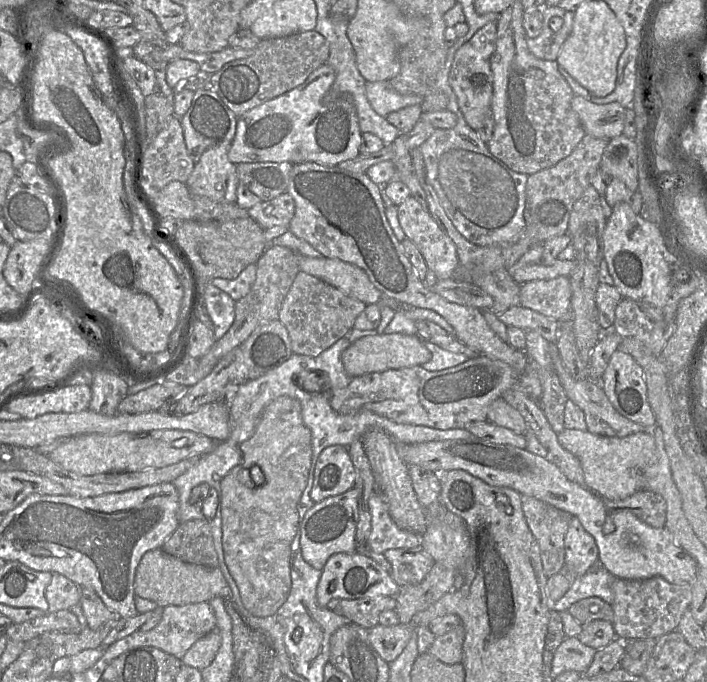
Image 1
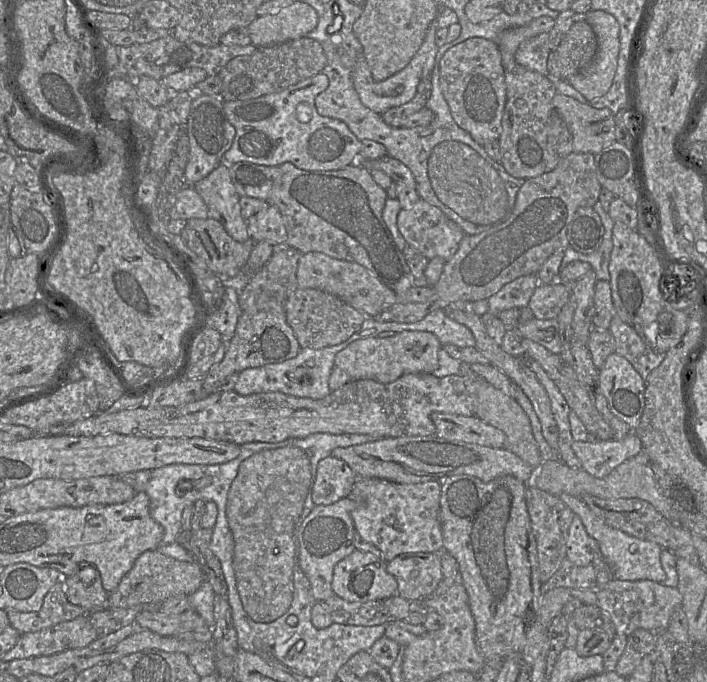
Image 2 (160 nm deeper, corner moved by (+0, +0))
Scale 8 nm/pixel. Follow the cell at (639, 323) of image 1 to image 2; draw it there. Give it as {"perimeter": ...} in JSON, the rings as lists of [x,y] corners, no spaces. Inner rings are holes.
{"perimeter":[[[615,314],[612,318],[609,330],[615,339],[615,351],[625,357],[633,365],[635,370],[645,380],[646,388],[646,379],[648,378],[648,375],[652,370],[660,365],[666,353],[655,352],[648,344],[644,342],[637,332],[630,325],[622,321],[617,314]]]}

